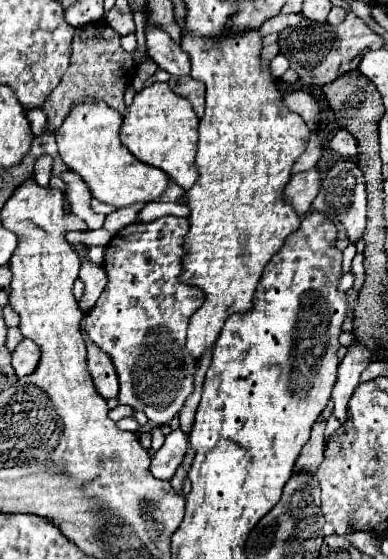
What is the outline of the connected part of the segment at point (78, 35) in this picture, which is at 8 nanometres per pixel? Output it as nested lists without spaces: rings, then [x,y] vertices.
[[[106,19],[78,27],[74,33],[70,67],[64,73],[60,85],[52,91],[52,95],[44,103],[44,113],[48,117],[48,131],[56,131],[62,125],[62,121],[66,119],[66,115],[70,113],[72,105],[80,103],[80,101],[102,99],[112,109],[116,109],[120,115],[124,115],[126,113],[124,91],[126,91],[126,87],[132,85],[134,75],[136,75],[134,55],[126,53],[120,47],[120,35],[106,23]]]

